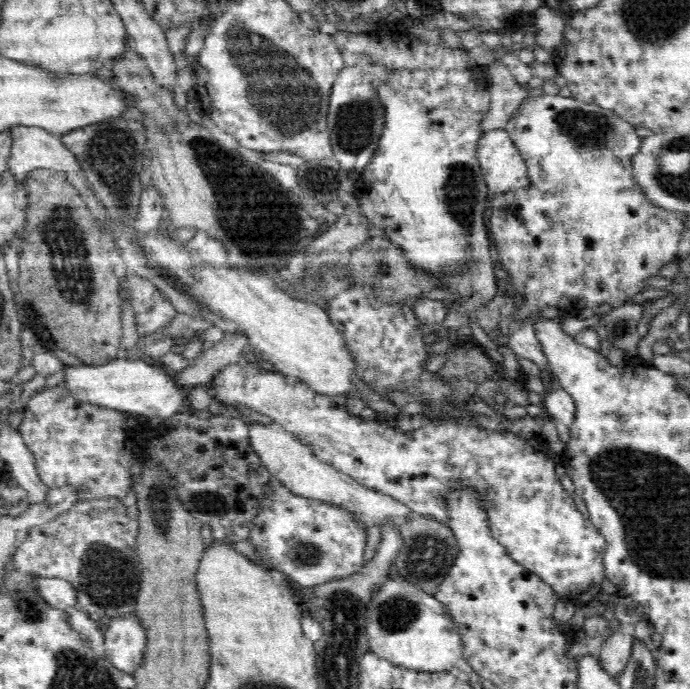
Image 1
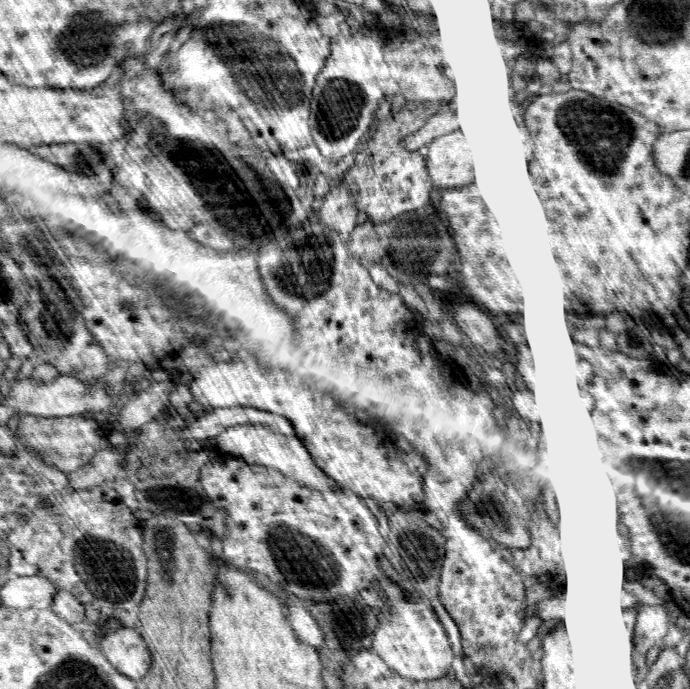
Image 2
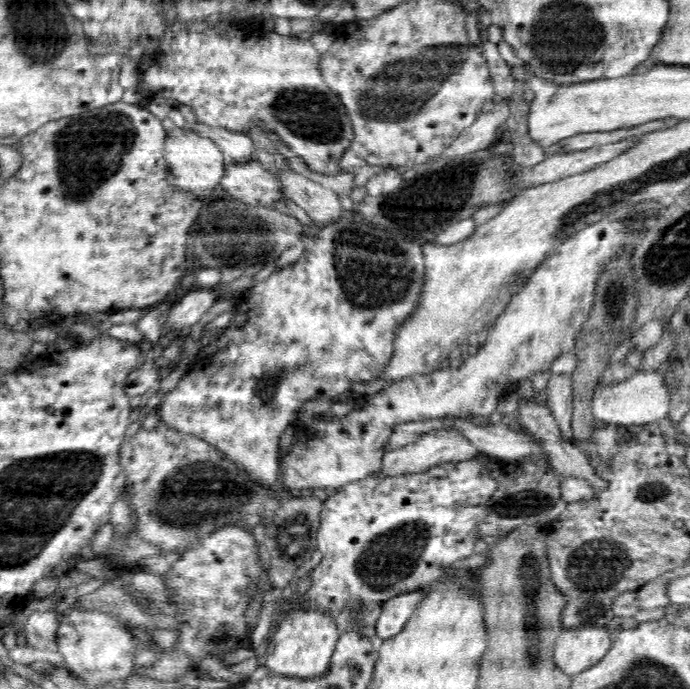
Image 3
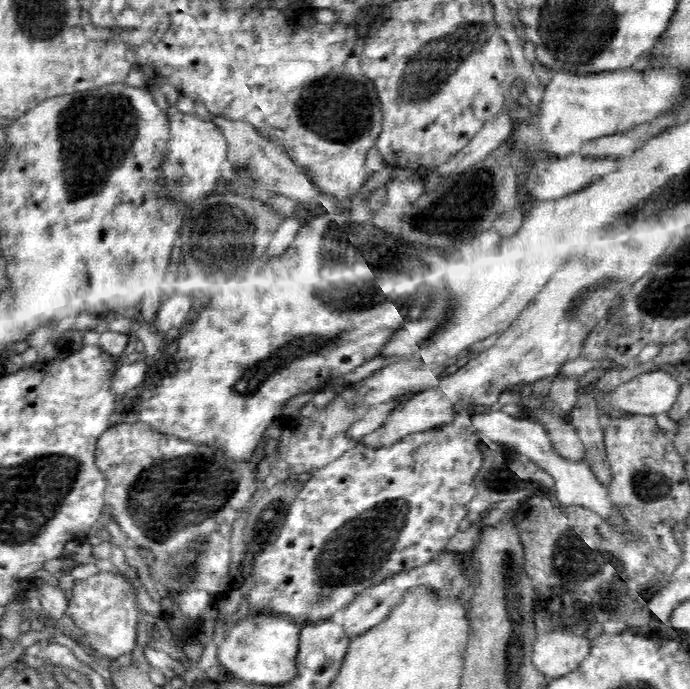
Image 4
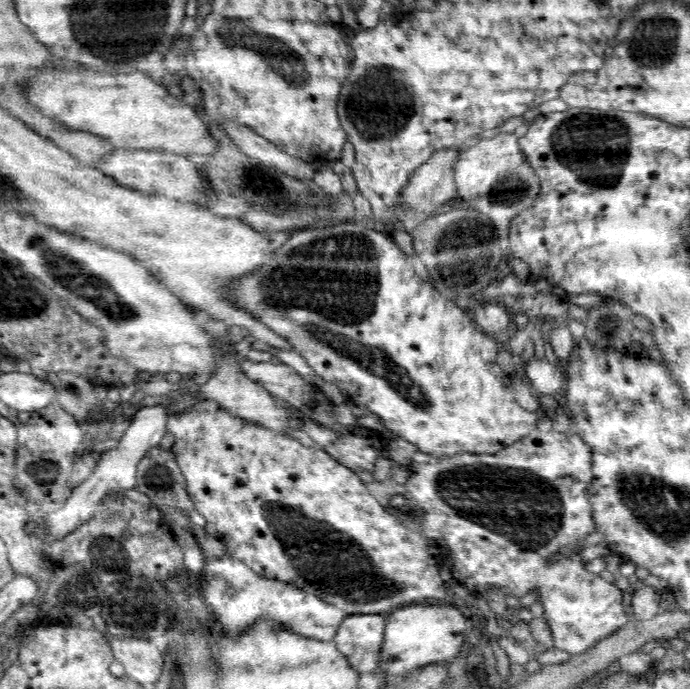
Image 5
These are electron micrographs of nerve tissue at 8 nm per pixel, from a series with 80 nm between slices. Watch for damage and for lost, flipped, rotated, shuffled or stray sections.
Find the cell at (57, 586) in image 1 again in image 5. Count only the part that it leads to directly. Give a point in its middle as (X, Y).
(21, 591)

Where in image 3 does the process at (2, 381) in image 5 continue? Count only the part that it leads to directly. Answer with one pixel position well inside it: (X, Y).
(643, 398)

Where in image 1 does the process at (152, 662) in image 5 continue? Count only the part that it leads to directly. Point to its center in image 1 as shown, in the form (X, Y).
(125, 641)

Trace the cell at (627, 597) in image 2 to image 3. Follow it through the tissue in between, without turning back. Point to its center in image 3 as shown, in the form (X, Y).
(109, 599)

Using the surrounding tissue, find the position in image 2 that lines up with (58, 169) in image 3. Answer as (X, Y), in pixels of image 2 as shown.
(630, 159)

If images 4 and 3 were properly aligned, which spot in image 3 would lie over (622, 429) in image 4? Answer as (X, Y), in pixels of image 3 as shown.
(621, 439)

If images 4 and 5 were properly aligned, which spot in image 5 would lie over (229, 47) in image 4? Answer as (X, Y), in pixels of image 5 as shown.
(471, 55)

